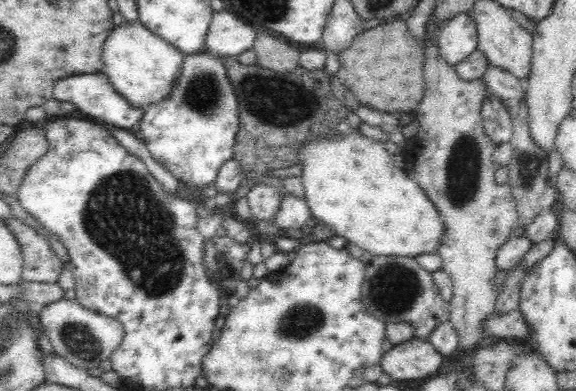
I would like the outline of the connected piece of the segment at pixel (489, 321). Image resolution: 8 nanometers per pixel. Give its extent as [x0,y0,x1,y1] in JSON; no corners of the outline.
[484,310,528,342]

